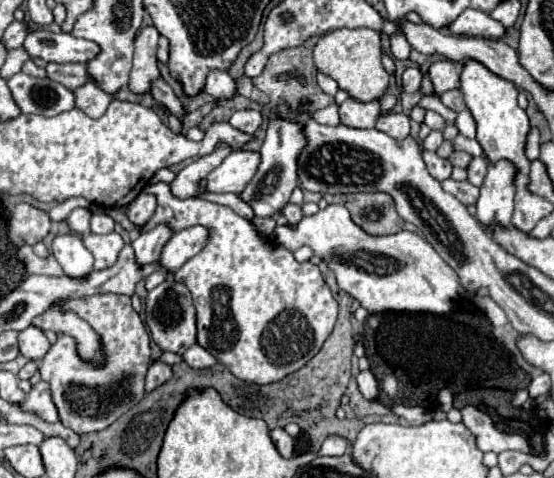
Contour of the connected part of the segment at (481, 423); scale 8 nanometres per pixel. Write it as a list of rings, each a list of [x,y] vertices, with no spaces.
[[[464,407],[462,409],[462,423],[470,429],[470,433],[476,437],[476,447],[486,453],[486,451],[506,451],[506,449],[518,449],[518,451],[530,451],[530,445],[526,437],[516,437],[516,435],[506,435],[500,433],[492,419],[478,407]]]

